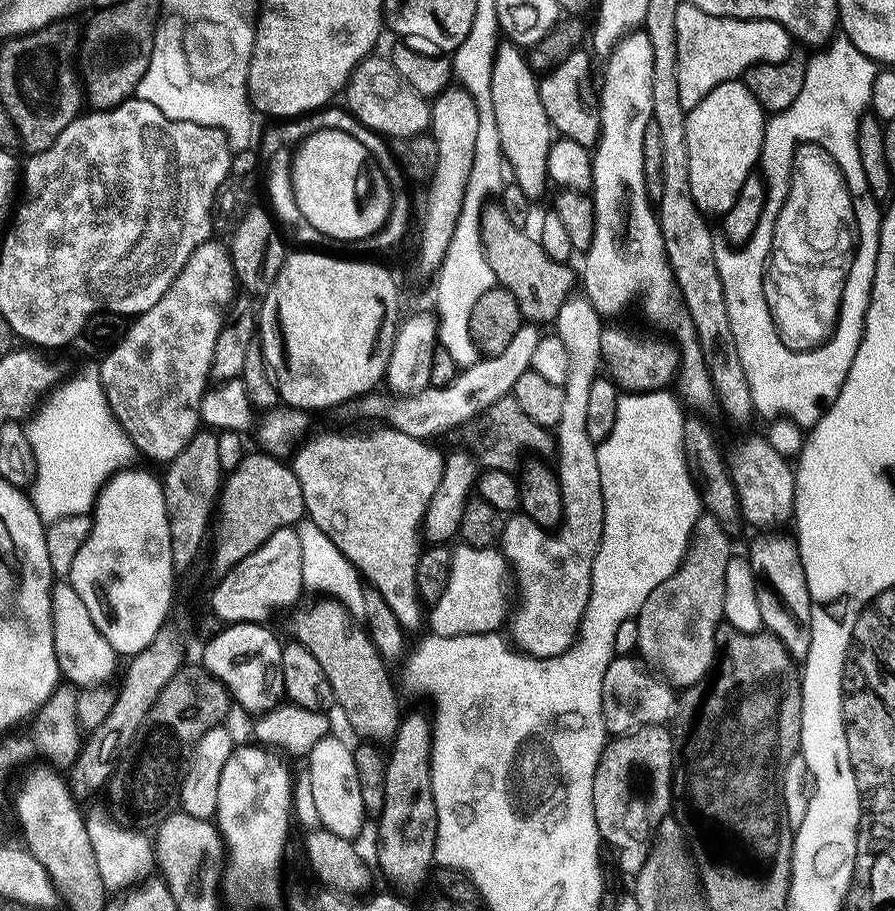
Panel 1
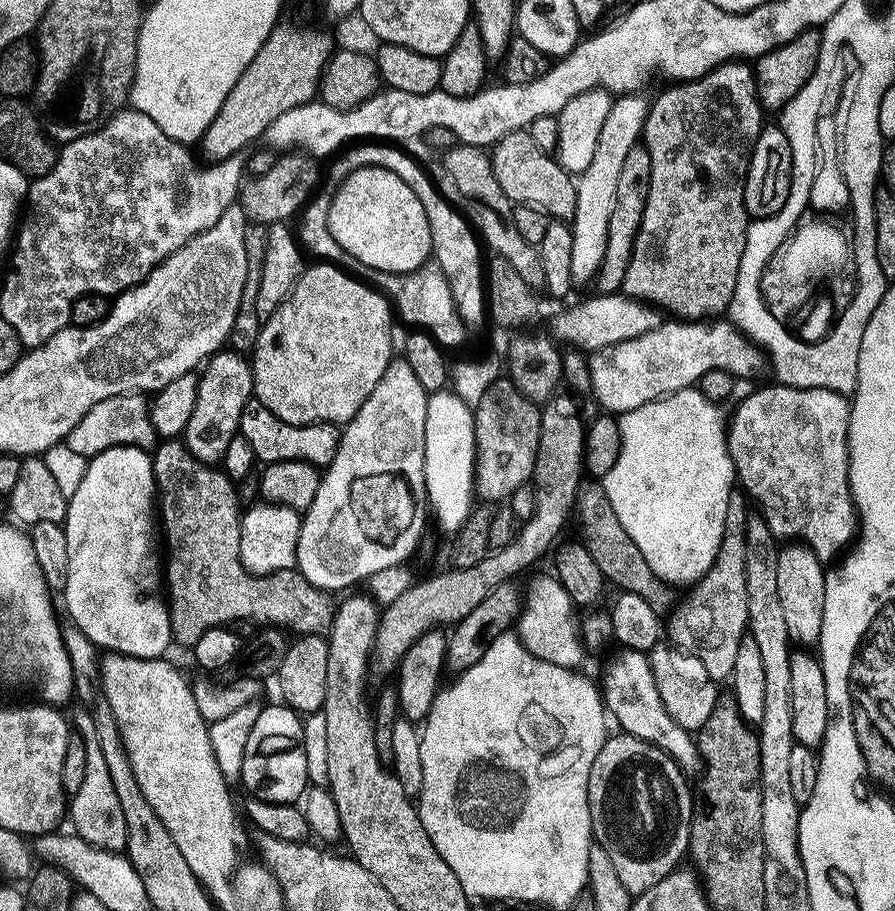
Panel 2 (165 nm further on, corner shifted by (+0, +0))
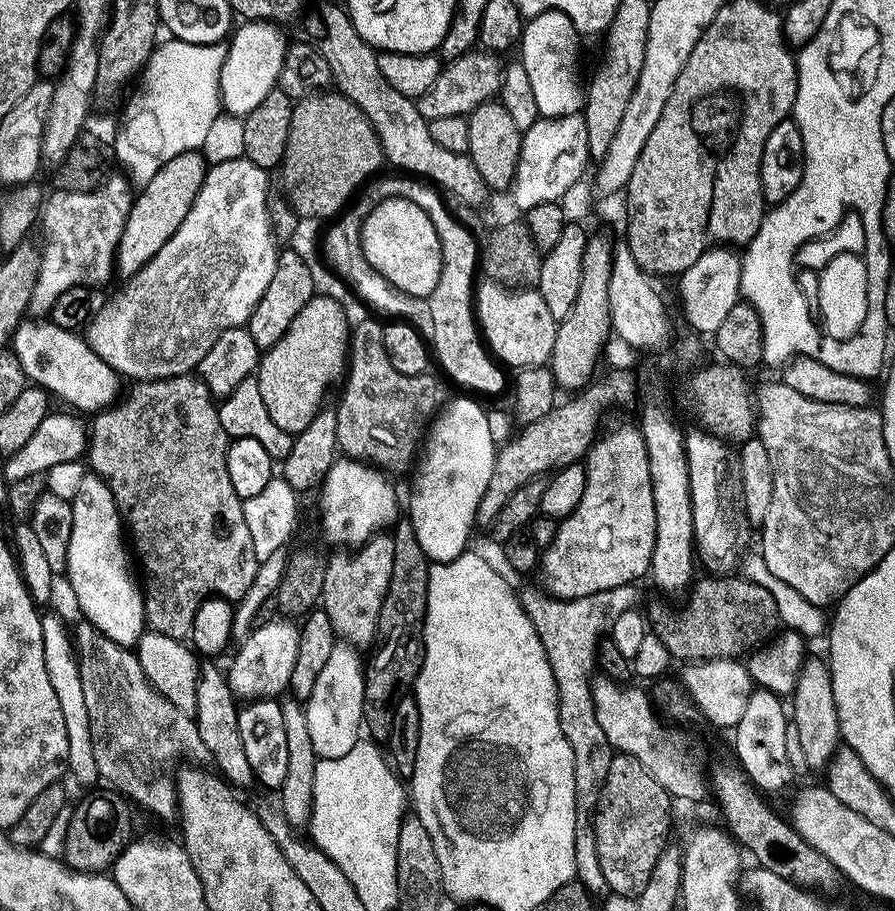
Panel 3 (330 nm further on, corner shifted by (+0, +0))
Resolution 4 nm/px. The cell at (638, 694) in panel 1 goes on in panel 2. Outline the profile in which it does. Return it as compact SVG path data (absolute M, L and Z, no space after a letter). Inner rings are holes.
M666 642L659 643L649 653L649 659L658 692L674 722L688 732L699 733L714 714L718 701L717 681L710 678L709 671L700 659Z

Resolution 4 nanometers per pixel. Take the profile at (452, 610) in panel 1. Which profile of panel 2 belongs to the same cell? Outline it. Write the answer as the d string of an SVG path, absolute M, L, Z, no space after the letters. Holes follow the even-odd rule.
M549 576L538 577L532 584L532 593L529 596L527 593L526 607L521 611L518 621L519 639L532 655L545 660L547 664L573 670L583 669L586 645L578 620L576 624L577 609L559 579Z

